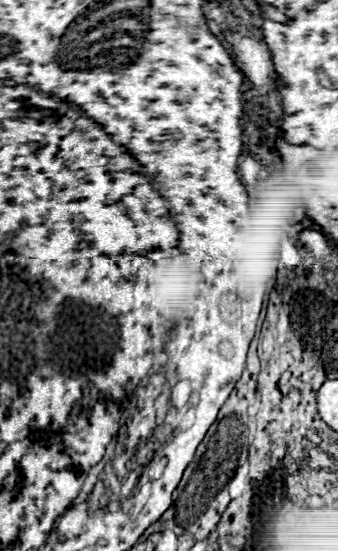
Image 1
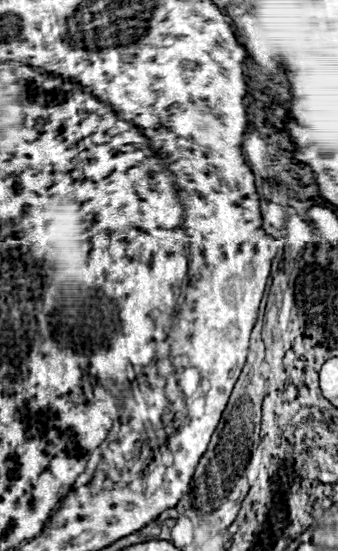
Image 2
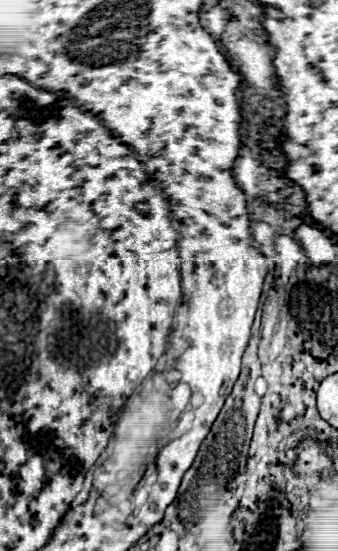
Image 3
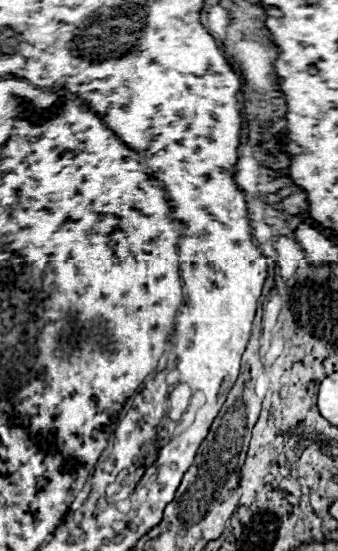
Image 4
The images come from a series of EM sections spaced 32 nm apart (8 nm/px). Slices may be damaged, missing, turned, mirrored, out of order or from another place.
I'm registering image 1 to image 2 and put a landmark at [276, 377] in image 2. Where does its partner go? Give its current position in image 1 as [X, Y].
[272, 395]

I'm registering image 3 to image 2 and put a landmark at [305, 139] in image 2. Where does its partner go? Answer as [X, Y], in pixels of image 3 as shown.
[296, 157]

